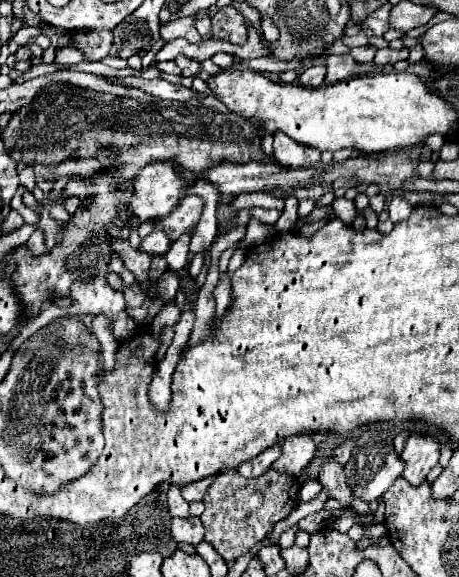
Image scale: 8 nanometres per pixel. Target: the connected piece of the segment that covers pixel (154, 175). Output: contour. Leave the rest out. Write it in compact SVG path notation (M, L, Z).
M174 160L152 162L136 174L132 182L134 192L126 204L140 224L170 214L180 198L184 198L184 188L188 184L178 176L174 170L176 166L178 162Z

